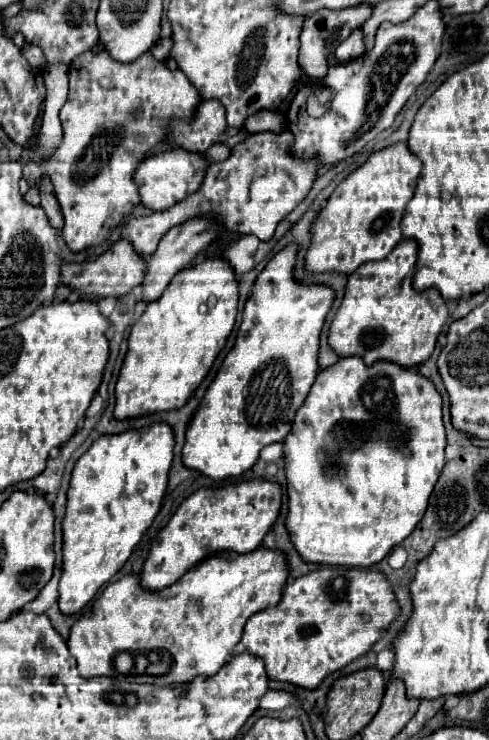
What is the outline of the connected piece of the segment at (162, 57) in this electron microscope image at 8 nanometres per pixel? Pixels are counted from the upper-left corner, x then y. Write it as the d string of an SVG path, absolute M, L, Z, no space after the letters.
M160 39L160 41L156 41L156 47L152 47L150 53L158 61L166 61L170 57L170 53L172 53L172 39Z

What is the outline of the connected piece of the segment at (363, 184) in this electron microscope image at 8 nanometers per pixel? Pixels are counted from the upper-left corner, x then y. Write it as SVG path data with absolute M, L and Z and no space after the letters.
M406 143L372 153L362 167L334 189L326 207L320 211L312 229L312 243L306 251L306 269L312 273L352 273L362 263L384 259L402 239L400 221L414 195L420 171L422 163Z

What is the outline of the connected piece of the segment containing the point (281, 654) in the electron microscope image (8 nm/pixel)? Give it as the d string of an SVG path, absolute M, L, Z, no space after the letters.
M324 567L290 581L276 607L252 615L240 643L264 659L270 679L314 689L326 675L364 655L398 615L396 595L382 571Z

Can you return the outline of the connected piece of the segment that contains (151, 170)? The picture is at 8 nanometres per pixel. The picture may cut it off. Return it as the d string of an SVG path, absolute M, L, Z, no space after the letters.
M168 149L150 153L136 173L136 185L140 189L142 203L154 211L162 211L172 207L174 203L186 199L188 195L196 193L204 181L208 169L208 159L204 153L190 153L186 149Z

